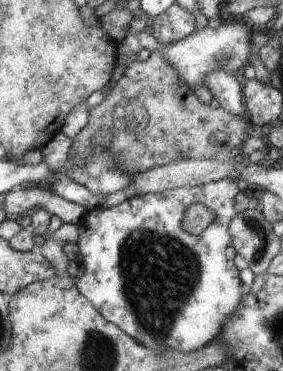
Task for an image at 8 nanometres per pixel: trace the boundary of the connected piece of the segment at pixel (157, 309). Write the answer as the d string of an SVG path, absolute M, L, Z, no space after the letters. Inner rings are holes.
M219 179L205 185L192 187L179 187L171 190L164 190L155 194L146 194L143 196L134 196L109 208L93 207L89 208L87 213L81 217L81 221L75 224L77 227L77 256L76 261L83 266L83 275L75 279L79 294L91 303L91 306L102 315L106 321L118 326L126 335L133 338L134 341L146 346L147 349L154 350L155 353L163 353L167 349L171 351L179 351L179 353L188 353L193 349L203 348L203 345L210 344L222 332L223 325L233 316L235 309L241 304L241 281L237 277L237 267L233 265L233 257L235 257L235 249L231 247L231 237L227 233L227 223L233 219L233 215L237 211L233 209L233 197L237 195L237 185L233 179ZM191 203L203 205L205 209L209 209L215 217L213 221L199 233L199 235L189 235L181 229L181 217L185 213L185 209Z

